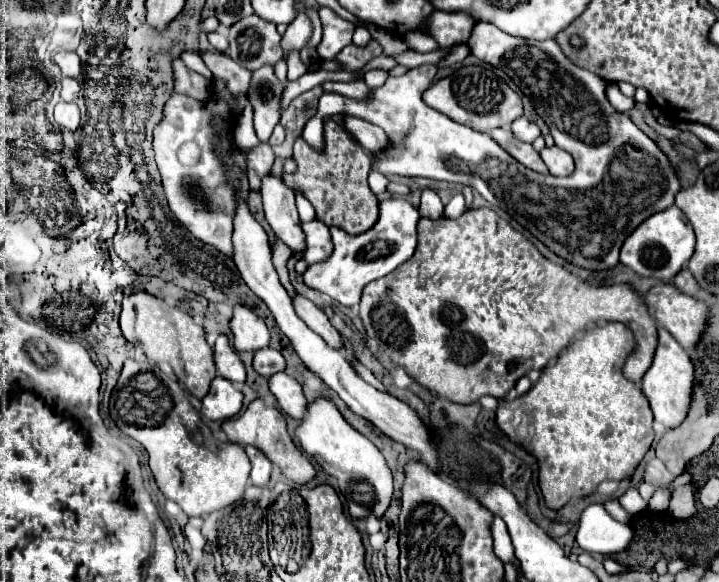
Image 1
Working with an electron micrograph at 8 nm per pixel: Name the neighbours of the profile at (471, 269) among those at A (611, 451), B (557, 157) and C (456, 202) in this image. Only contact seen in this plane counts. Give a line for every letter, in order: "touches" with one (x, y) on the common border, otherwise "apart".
A: touches (629, 353)
B: apart
C: touches (455, 217)

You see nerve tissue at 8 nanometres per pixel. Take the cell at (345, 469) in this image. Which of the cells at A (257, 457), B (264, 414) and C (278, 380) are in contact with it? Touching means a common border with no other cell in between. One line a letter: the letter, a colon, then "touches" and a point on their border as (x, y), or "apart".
A: apart
B: touches (301, 450)
C: touches (305, 410)

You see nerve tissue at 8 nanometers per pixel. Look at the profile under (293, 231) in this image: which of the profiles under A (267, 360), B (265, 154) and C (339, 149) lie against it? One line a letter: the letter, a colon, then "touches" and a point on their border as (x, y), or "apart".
A: apart
B: touches (260, 181)
C: touches (286, 184)

